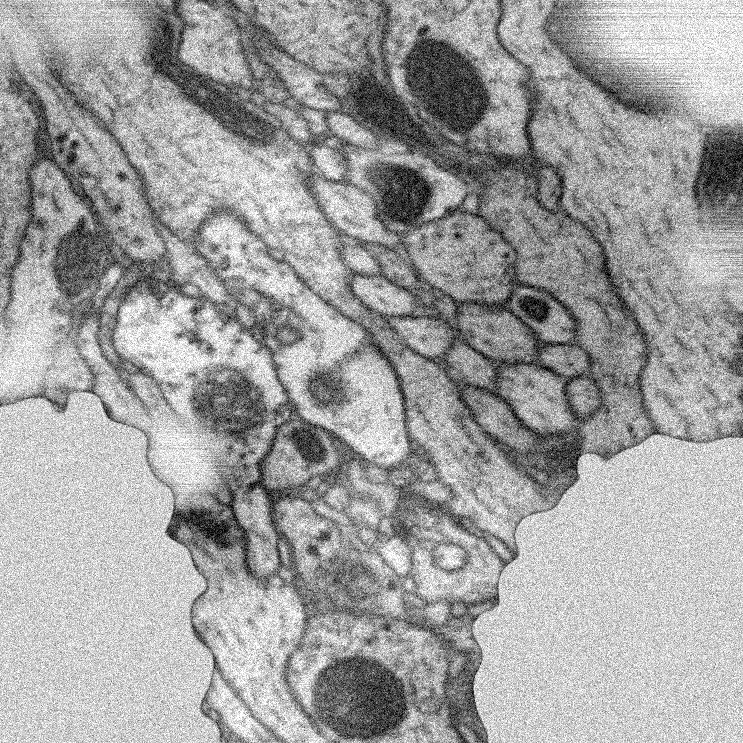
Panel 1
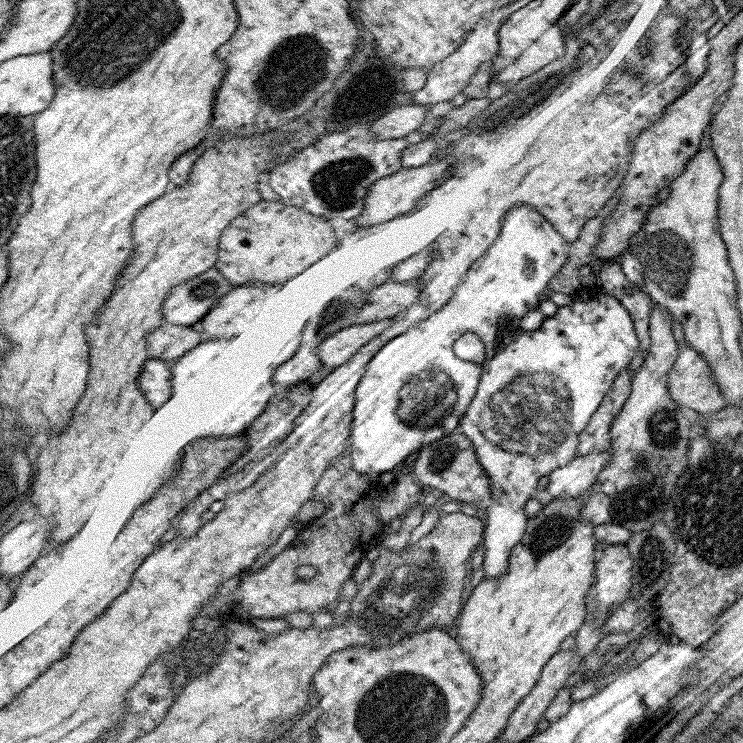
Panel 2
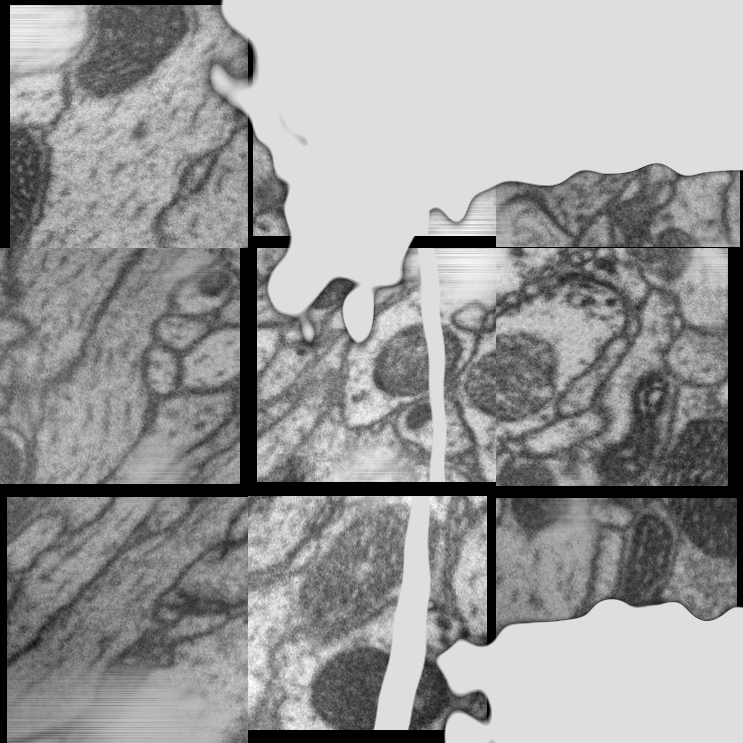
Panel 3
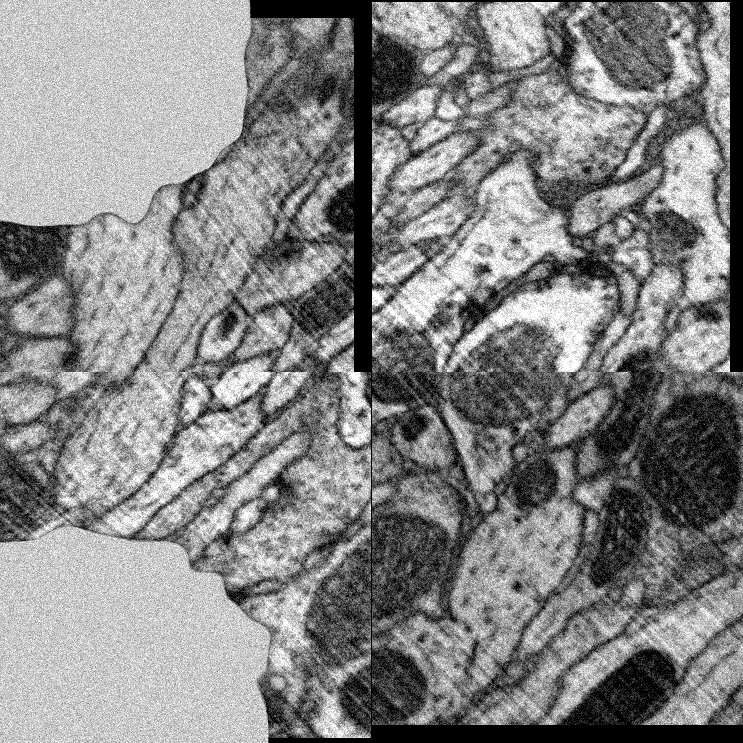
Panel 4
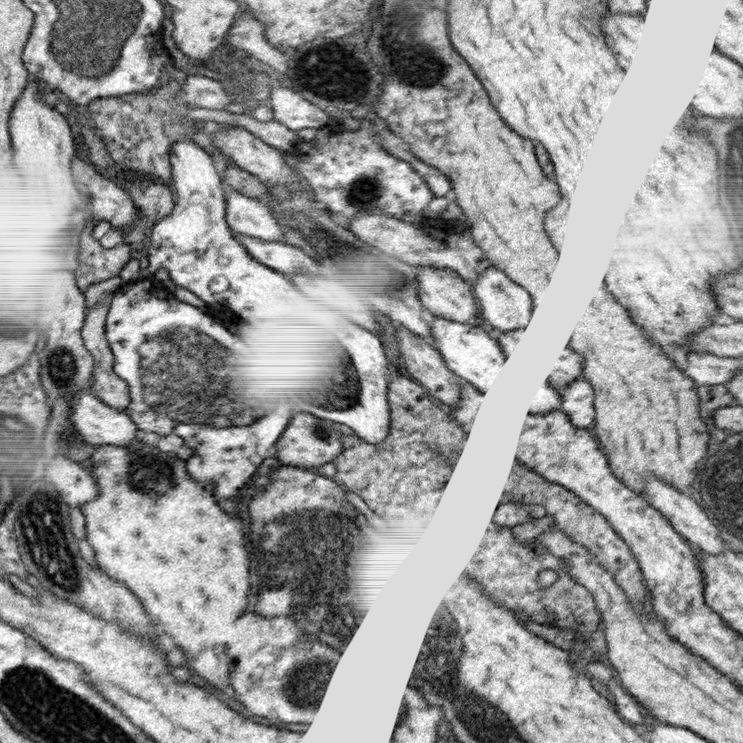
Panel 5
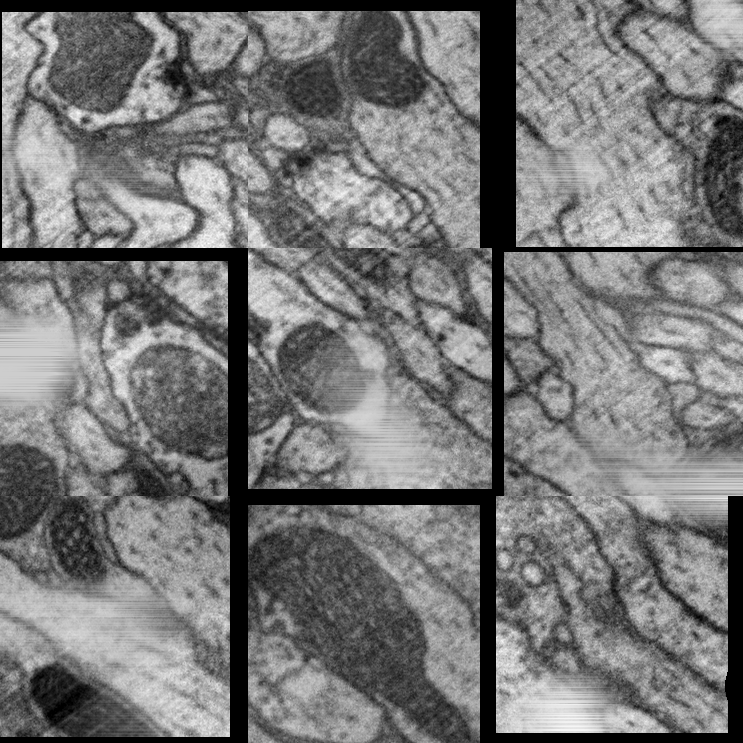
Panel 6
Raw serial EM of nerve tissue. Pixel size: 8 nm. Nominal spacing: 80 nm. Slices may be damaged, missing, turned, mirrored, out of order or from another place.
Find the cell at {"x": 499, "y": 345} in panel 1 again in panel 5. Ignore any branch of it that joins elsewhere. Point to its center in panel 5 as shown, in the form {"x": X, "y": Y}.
{"x": 450, "y": 297}

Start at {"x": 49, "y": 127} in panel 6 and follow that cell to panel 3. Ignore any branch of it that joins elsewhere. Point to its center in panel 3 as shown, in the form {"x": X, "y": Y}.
{"x": 681, "y": 253}

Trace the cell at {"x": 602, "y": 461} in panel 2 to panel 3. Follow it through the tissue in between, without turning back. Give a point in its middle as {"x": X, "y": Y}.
{"x": 557, "y": 439}

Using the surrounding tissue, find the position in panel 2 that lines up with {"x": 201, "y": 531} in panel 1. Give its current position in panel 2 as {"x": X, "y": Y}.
{"x": 554, "y": 545}

